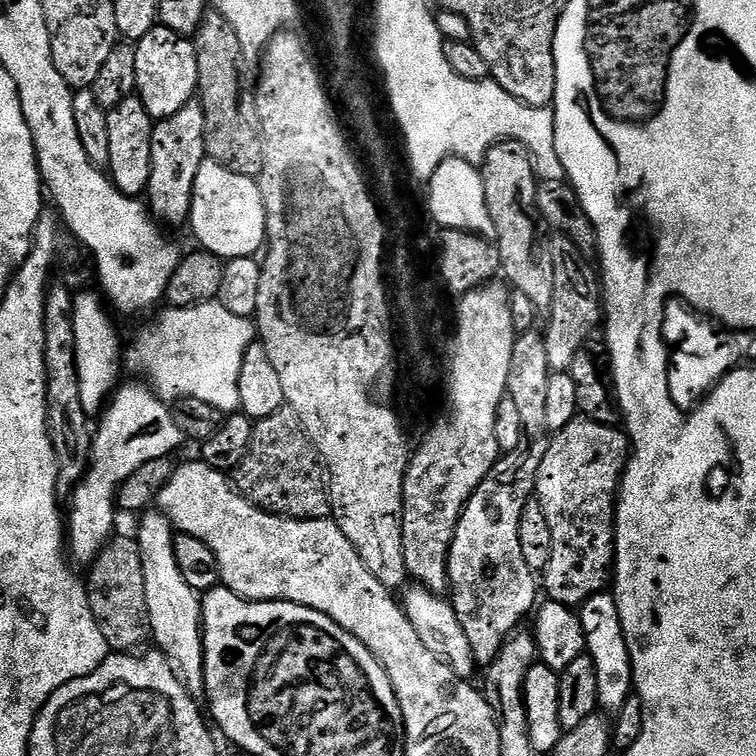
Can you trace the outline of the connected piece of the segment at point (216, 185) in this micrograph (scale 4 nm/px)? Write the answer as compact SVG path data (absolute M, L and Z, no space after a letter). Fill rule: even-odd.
M206 158L195 179L188 224L201 249L220 259L257 255L267 241L266 212L259 183L251 176L234 174L216 160Z

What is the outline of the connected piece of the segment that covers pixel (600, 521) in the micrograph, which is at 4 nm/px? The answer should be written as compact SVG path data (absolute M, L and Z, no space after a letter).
M577 418L575 420L571 420L567 426L565 426L560 432L555 433L551 437L552 441L548 444L548 449L543 449L542 458L541 458L541 466L536 472L536 487L535 487L535 499L540 501L540 505L542 506L542 510L546 516L546 522L550 524L550 538L554 538L554 550L550 554L550 562L545 566L544 571L542 573L542 588L544 588L548 593L546 593L547 599L553 600L554 602L558 602L559 604L566 604L569 606L579 606L586 602L586 598L590 598L594 594L598 594L599 592L605 591L609 587L610 581L614 576L614 561L616 558L616 502L618 499L618 493L620 491L620 477L626 467L626 436L623 431L619 427L610 425L610 424L599 424L598 422L594 422L593 420L589 420L587 418Z

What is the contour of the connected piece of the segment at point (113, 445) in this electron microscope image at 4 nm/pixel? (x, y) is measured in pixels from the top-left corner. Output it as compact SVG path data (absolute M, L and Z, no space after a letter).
M121 383L112 393L110 403L99 417L100 425L94 428L92 452L84 469L84 479L76 485L70 497L72 509L66 512L66 544L71 559L84 566L91 565L114 535L112 527L118 517L118 485L126 482L138 466L154 458L172 456L175 448L182 443L171 407L147 383L137 383Z

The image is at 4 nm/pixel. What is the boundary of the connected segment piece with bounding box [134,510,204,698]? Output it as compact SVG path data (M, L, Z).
M148 510L139 517L140 529L134 532L142 554L142 578L146 578L146 606L151 639L180 679L189 696L204 696L204 630L201 597L182 578L176 557L176 536L172 523L159 510Z

